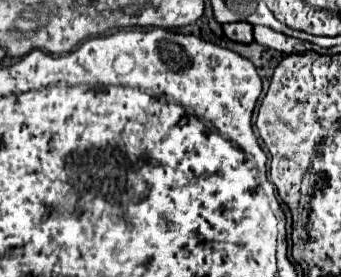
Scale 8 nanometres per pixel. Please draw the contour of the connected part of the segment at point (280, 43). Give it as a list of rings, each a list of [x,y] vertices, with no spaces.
[[[255,26],[255,42],[261,46],[267,46],[271,50],[283,52],[283,54],[295,54],[295,52],[305,52],[307,44],[295,38],[289,38],[285,34],[279,34],[275,30],[269,30],[267,26]]]

